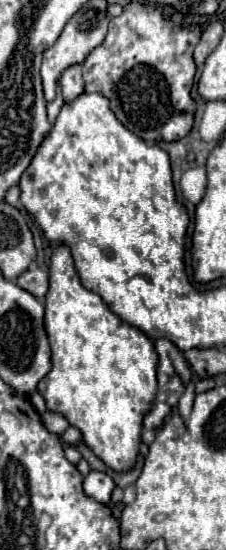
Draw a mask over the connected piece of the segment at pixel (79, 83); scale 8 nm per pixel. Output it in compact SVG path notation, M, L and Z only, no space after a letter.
M80 64L64 70L64 74L60 78L60 88L62 88L62 96L64 96L66 104L76 100L84 92L84 80L82 80L82 66Z

